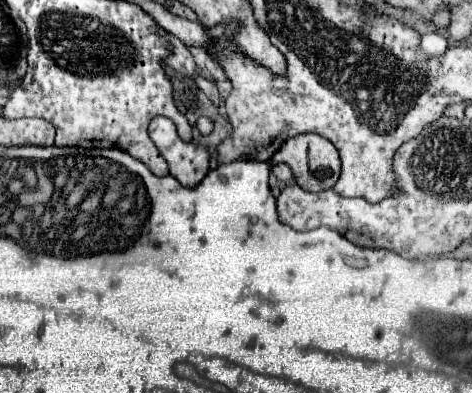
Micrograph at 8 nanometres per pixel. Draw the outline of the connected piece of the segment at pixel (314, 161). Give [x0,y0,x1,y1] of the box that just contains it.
[271,133,341,191]

